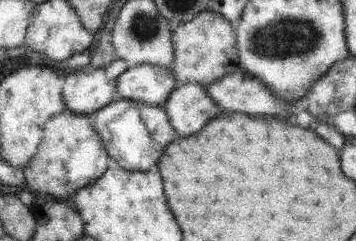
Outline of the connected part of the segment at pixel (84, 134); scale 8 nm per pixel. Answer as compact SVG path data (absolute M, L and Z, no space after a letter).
M65 109L46 123L37 153L23 169L25 183L32 192L43 191L55 197L69 197L101 177L109 168L111 158L91 125L91 117Z

